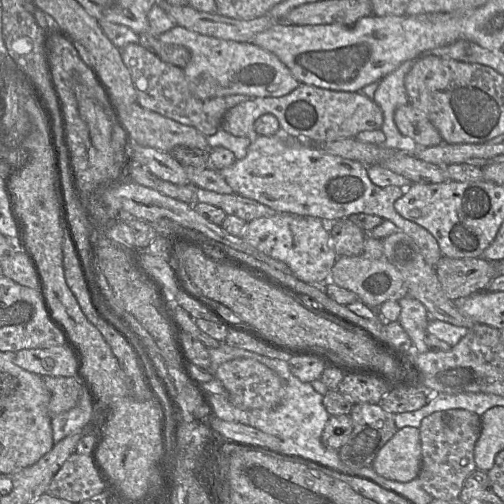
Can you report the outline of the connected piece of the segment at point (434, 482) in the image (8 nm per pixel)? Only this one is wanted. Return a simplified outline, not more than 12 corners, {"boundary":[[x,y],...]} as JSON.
{"boundary":[[437,411],[418,429],[418,479],[433,499],[458,498],[477,469],[481,417]]}

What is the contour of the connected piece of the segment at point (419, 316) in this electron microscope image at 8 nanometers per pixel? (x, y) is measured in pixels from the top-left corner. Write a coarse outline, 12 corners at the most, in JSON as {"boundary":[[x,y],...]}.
{"boundary":[[398,299],[399,323],[412,341],[411,353],[430,348],[424,338],[430,320],[425,306]]}

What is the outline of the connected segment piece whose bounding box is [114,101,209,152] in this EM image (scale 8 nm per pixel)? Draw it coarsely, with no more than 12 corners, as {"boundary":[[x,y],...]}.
{"boundary":[[118,105],[136,144],[170,152],[177,146],[208,150],[196,128],[148,110]]}

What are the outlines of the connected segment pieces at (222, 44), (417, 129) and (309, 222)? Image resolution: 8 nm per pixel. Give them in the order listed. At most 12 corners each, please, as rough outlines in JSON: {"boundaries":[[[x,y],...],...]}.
{"boundaries":[[[175,25],[202,100],[281,97],[300,82],[273,53]],[[411,103],[394,122],[420,147],[443,141],[426,114]],[[276,214],[242,239],[309,284],[329,282],[338,258],[328,224]]]}

